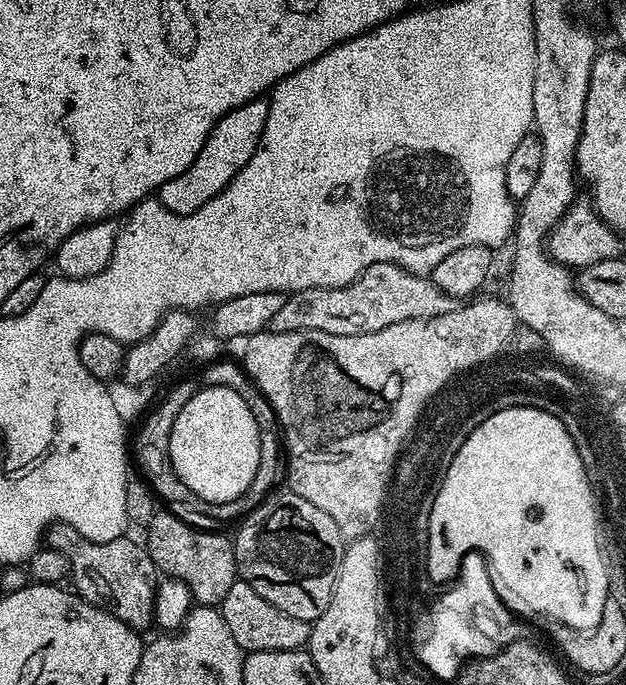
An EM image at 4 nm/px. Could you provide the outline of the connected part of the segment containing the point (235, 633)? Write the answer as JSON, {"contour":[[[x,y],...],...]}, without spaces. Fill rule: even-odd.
{"contour":[[[237,578],[234,586],[226,598],[218,606],[222,618],[226,618],[226,626],[230,630],[234,642],[238,642],[241,652],[299,652],[305,647],[312,633],[312,624],[302,618],[293,618],[286,614],[286,610],[278,610],[254,586],[250,586],[245,580]]]}

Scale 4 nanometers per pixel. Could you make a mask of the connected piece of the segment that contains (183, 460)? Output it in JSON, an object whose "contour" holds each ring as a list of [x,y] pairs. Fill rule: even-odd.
{"contour":[[[226,386],[196,392],[194,398],[190,398],[182,410],[178,410],[178,418],[174,418],[174,426],[170,430],[170,462],[178,478],[182,478],[182,482],[186,482],[186,486],[190,486],[198,498],[215,504],[234,502],[234,498],[238,498],[254,482],[254,474],[258,474],[260,465],[260,427],[250,406]]]}

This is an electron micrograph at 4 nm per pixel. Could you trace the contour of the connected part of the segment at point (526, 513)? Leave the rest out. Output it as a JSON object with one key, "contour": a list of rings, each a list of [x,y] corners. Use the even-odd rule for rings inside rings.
{"contour":[[[541,408],[498,410],[497,413],[485,415],[482,423],[476,425],[475,430],[463,437],[462,450],[458,450],[454,462],[450,462],[442,486],[434,498],[434,506],[428,522],[428,579],[433,585],[444,583],[447,585],[449,582],[455,581],[463,556],[470,551],[480,552],[484,556],[487,567],[491,569],[491,575],[496,583],[496,592],[503,601],[505,609],[512,610],[513,608],[516,612],[537,612],[540,616],[549,616],[550,619],[565,624],[564,628],[568,630],[576,628],[581,633],[593,630],[599,626],[603,606],[609,598],[608,568],[604,565],[596,533],[599,518],[598,501],[595,494],[592,493],[592,484],[582,466],[582,458],[574,446],[572,436],[566,430],[563,422]]]}

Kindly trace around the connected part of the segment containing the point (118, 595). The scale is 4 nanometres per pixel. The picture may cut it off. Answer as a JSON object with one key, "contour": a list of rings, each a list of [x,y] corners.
{"contour":[[[58,523],[50,524],[46,533],[47,547],[67,554],[72,567],[70,584],[81,598],[99,608],[107,608],[134,629],[151,629],[156,614],[156,564],[143,543],[135,544],[128,539],[121,538],[99,544],[82,538],[82,534],[74,530],[74,526]]]}

